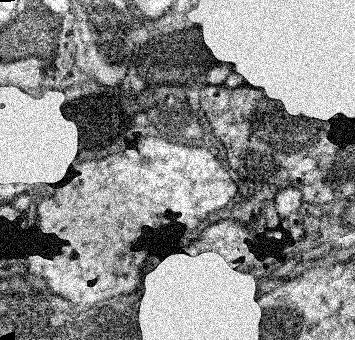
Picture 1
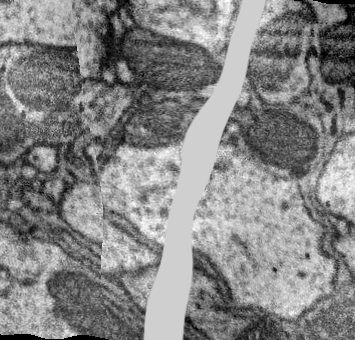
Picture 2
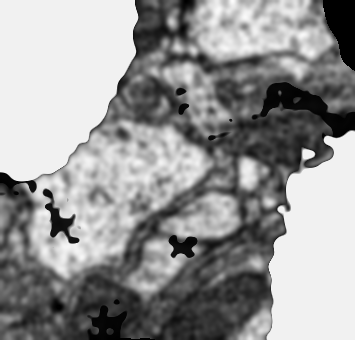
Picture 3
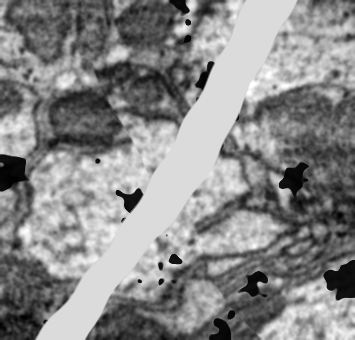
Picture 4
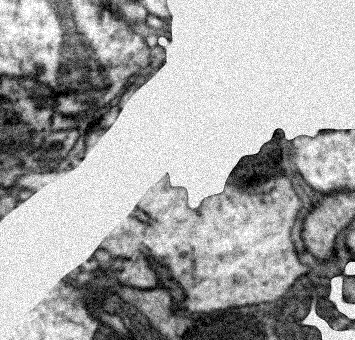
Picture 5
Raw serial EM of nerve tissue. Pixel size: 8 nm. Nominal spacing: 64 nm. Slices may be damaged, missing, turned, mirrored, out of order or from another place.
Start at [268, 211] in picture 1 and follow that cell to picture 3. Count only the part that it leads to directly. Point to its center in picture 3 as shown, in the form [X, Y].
[251, 205]

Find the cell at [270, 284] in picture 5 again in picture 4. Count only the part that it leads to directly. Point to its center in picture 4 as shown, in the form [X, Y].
[98, 213]

